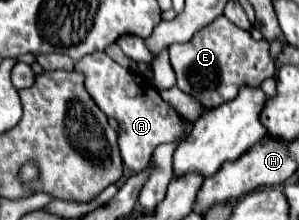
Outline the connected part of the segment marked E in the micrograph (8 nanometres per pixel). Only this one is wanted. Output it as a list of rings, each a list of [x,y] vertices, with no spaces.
[[[216,18],[206,28],[202,28],[190,42],[170,46],[170,62],[176,72],[176,86],[202,98],[206,106],[214,108],[228,100],[234,100],[244,86],[258,88],[262,80],[274,76],[276,68],[268,52],[266,40],[254,40],[250,32],[234,26],[228,18]]]

